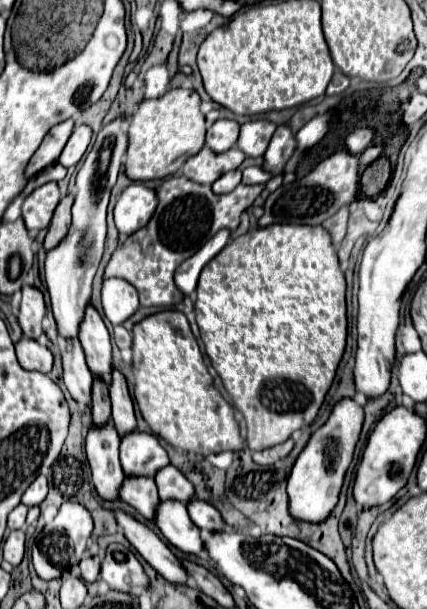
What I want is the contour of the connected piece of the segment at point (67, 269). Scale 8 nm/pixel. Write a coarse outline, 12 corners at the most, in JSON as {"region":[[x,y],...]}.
{"region":[[125,115],[103,125],[77,173],[73,221],[47,253],[59,333],[77,337],[103,255]]}

